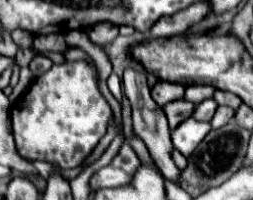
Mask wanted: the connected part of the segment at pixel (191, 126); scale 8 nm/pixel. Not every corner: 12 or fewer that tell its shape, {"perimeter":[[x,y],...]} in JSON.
{"perimeter":[[188,117],[172,131],[184,157],[208,135],[210,123]]}

